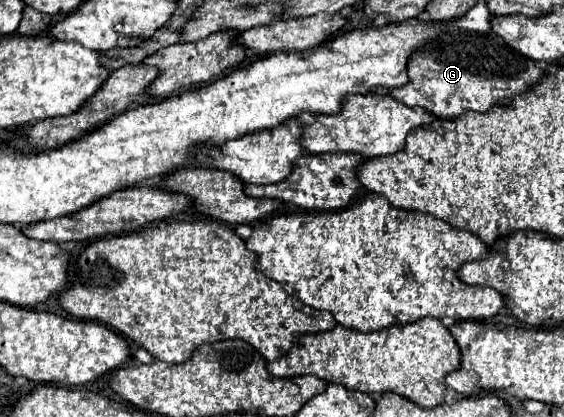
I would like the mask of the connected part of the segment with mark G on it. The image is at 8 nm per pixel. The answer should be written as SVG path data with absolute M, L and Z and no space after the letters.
M449 30L415 50L407 60L407 74L409 82L391 88L389 96L409 108L425 108L435 118L455 118L465 110L485 112L489 106L525 92L545 76L531 58L505 46L497 34L479 34L471 30Z

